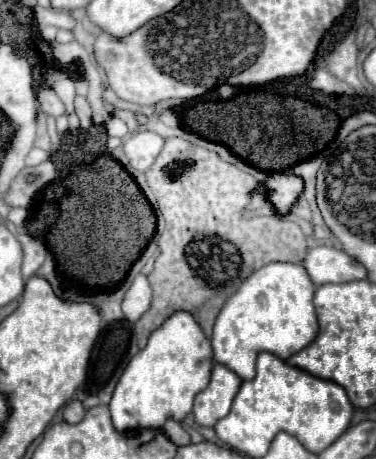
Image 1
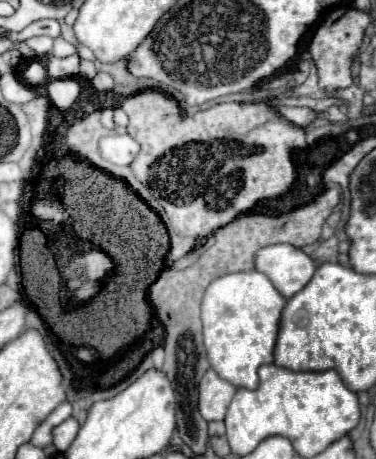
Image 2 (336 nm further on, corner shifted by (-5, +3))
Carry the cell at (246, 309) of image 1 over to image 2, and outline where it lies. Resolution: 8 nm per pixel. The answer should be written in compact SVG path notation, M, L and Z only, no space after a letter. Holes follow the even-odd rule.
M240 271L218 277L202 299L204 345L212 369L236 387L256 389L258 367L274 363L274 341L286 299L260 271Z

